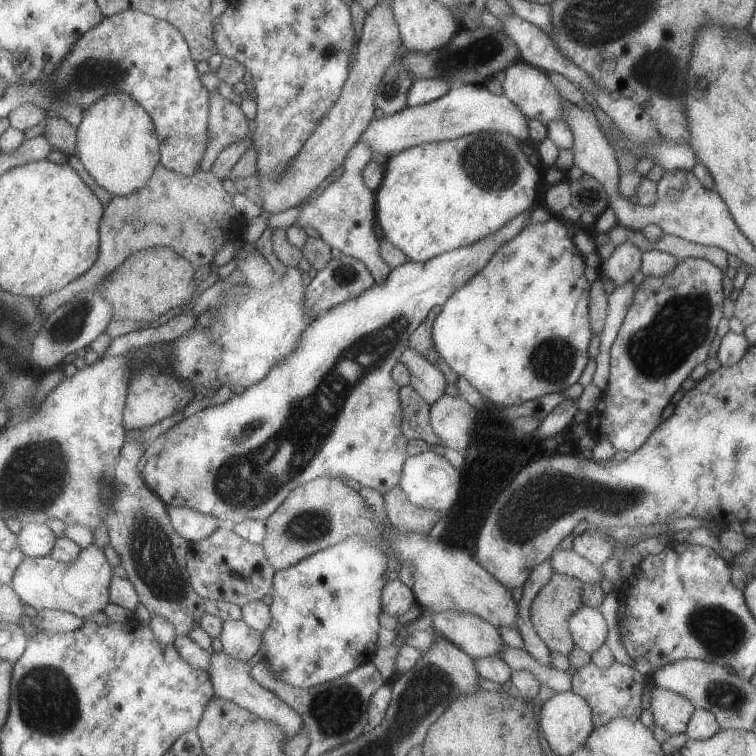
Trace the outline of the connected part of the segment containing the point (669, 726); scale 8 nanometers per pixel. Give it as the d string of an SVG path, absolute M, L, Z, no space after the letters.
M655 687L651 690L649 704L655 725L670 735L685 732L694 710L689 700L676 692Z

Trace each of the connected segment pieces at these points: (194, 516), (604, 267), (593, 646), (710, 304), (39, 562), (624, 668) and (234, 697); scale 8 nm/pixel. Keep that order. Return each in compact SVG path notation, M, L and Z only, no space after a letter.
M170 507L169 510L173 526L191 544L209 538L223 522L215 516L207 516L189 508Z
M624 242L616 246L607 259L600 260L598 267L599 278L607 278L614 286L622 286L633 274L641 268L641 255L631 242Z
M582 604L569 616L568 629L571 638L585 654L595 652L604 644L607 636L607 624L597 608Z
M682 257L677 259L673 272L665 276L646 276L636 286L633 301L626 310L610 347L607 388L599 396L595 408L587 414L586 432L595 443L598 440L607 440L616 451L631 454L660 424L659 415L671 396L680 389L683 380L697 364L706 362L711 340L715 338L715 327L723 316L721 280L723 272L707 260Z
M93 543L82 549L81 556L69 565L51 555L41 558L26 556L17 568L12 586L21 596L21 600L37 612L47 609L67 611L91 621L97 612L104 611L111 603L110 586L114 578L113 570L105 550Z
M589 661L580 668L571 669L571 675L571 691L589 705L593 727L603 726L614 718L633 718L633 720L639 718L644 684L651 680L634 667L613 661L607 668L597 668Z
M221 650L221 652L215 651L212 655L213 660L211 660L209 674L212 676L214 689L218 696L236 702L239 706L261 718L265 718L265 720L269 720L269 722L281 724L281 728L285 728L289 738L295 738L295 736L299 736L303 732L303 718L287 702L279 698L275 692L271 692L253 678L253 674L251 674L252 664L250 662L237 660L237 658L229 656L225 650Z

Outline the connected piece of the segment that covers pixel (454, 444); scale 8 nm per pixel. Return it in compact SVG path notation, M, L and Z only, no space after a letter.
M441 395L429 409L429 424L439 438L438 444L464 452L472 439L475 413L460 396Z

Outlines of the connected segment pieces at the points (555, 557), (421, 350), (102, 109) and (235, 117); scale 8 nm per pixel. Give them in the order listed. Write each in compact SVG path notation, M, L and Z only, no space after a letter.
M558 545L549 556L549 561L553 573L570 576L582 584L605 583L604 576L599 572L600 567L593 566L573 549L564 550Z
M437 307L429 309L425 320L421 324L418 324L417 328L411 332L411 336L407 338L408 347L418 352L425 360L428 360L431 364L439 368L445 378L446 384L453 384L458 378L457 374L445 364L445 361L440 358L433 346L432 322L435 320L438 312L439 308Z
M113 92L84 114L76 156L88 174L113 197L128 197L145 188L161 164L160 136L149 112L129 94Z
M211 92L212 111L209 115L209 148L205 152L201 169L213 170L219 155L231 144L243 140L251 132L248 116L240 105L229 102L221 92Z

